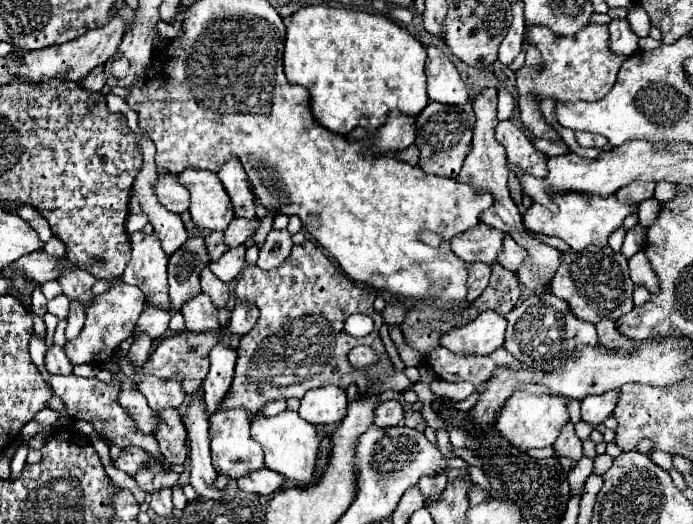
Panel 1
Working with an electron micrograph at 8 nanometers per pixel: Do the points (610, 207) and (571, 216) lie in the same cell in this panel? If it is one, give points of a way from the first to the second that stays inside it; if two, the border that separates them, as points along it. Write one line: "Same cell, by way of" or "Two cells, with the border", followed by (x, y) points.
Same cell, by way of (590, 216)

